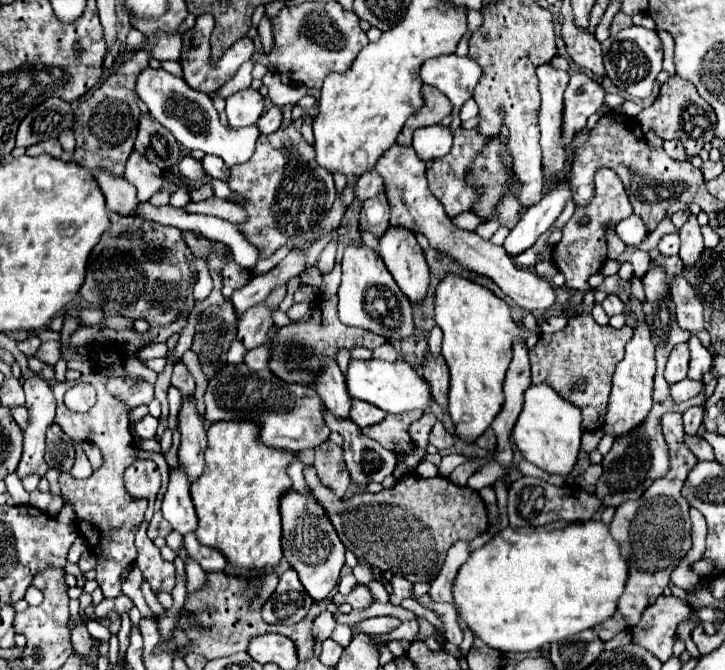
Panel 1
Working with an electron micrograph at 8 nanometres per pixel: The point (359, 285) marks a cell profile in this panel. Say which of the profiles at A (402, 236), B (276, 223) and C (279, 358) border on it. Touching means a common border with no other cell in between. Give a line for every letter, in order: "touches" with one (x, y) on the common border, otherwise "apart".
A: touches (394, 279)
B: apart
C: touches (356, 326)

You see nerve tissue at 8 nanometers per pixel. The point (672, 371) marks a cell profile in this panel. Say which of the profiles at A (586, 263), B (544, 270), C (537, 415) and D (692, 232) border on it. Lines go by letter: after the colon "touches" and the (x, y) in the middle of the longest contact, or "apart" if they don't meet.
A: apart
B: apart
C: apart
D: apart

